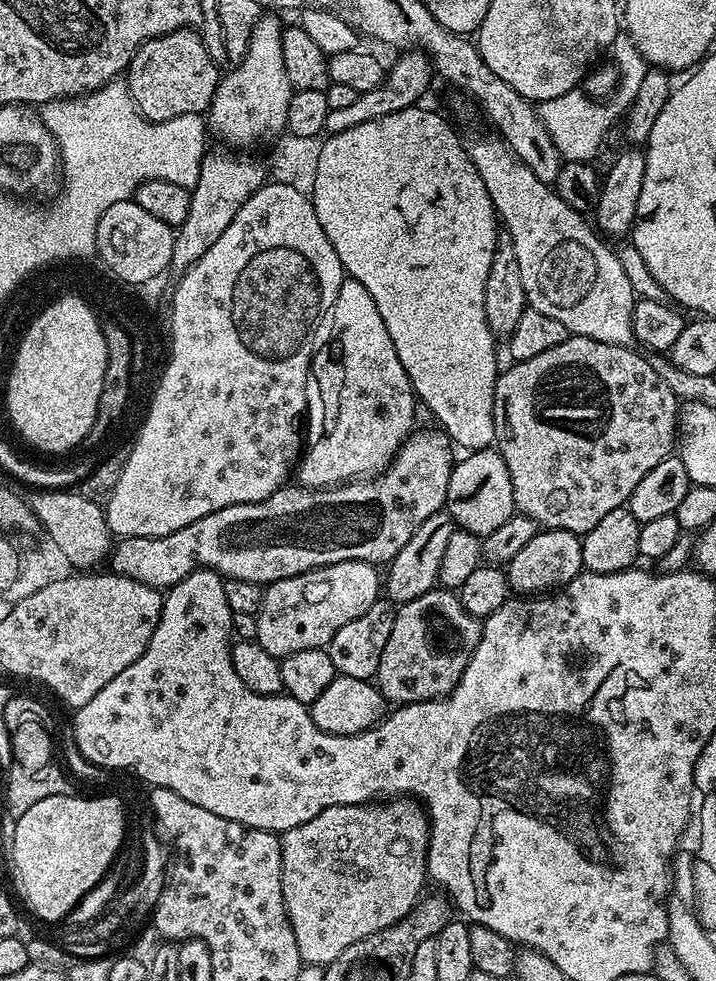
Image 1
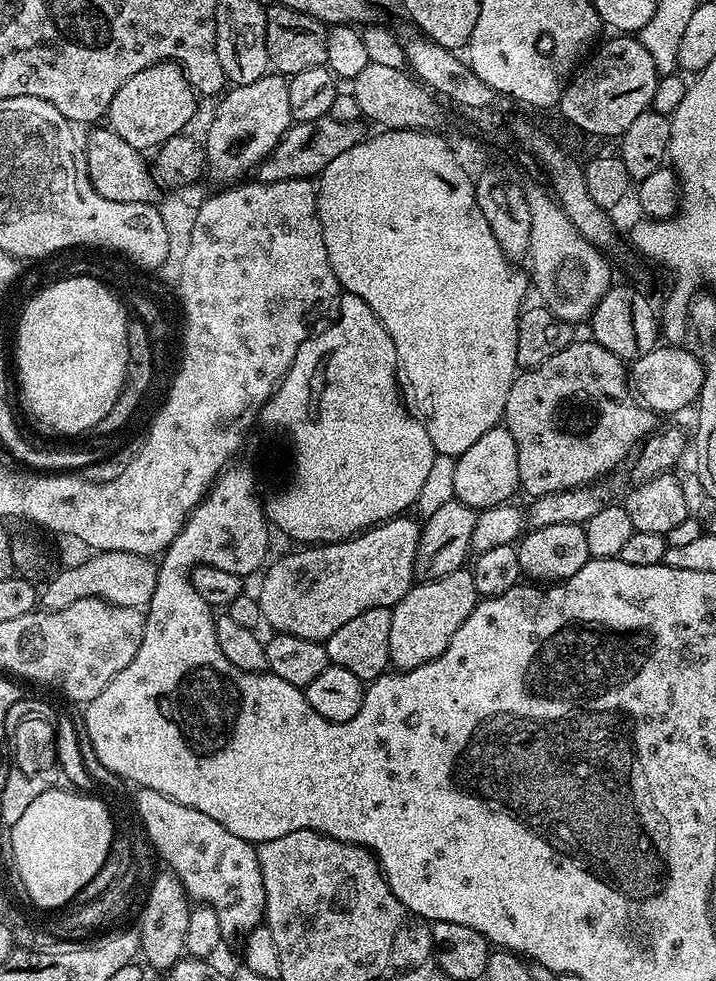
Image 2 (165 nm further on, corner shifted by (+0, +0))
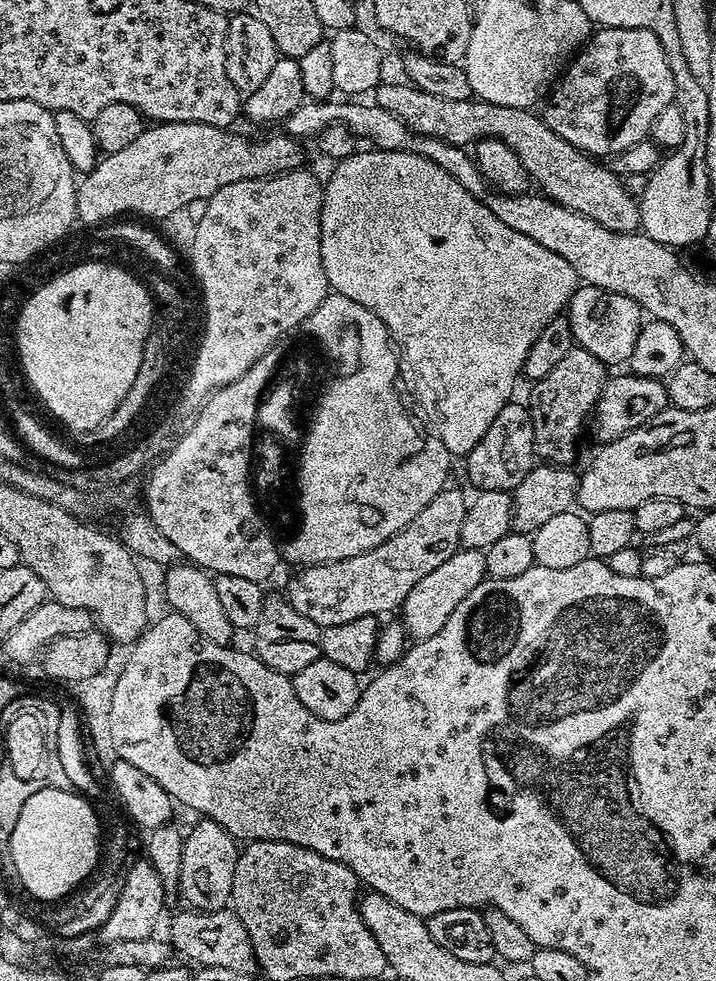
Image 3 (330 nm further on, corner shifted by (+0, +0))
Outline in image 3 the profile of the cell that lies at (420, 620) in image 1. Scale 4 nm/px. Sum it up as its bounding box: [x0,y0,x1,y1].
[402,547,487,641]

